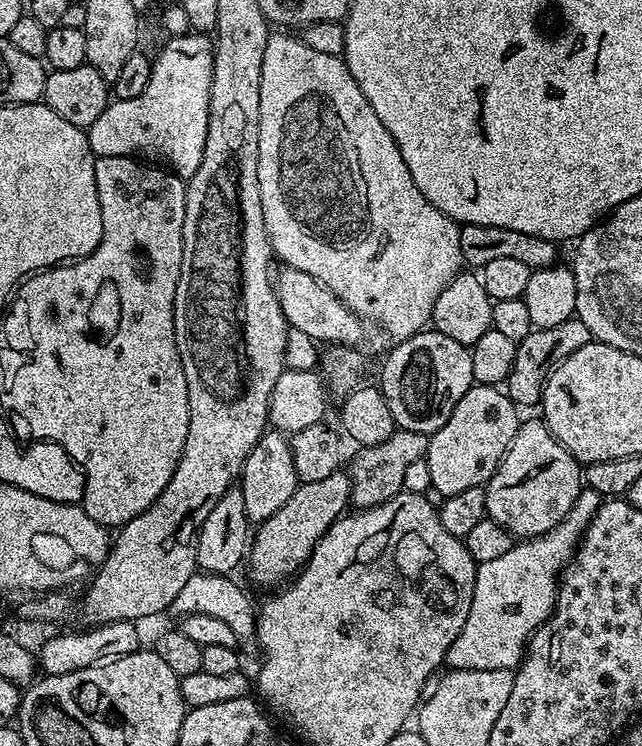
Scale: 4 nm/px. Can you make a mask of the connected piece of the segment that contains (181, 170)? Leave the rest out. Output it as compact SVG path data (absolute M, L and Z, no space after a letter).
M204 34L174 36L165 41L160 48L160 53L152 60L152 73L150 82L146 82L146 90L142 90L138 98L113 99L108 108L102 110L102 114L98 114L98 122L94 122L87 128L86 135L92 155L97 158L130 156L144 162L167 166L177 176L187 178L196 173L198 166L202 164L202 154L206 150L214 44Z

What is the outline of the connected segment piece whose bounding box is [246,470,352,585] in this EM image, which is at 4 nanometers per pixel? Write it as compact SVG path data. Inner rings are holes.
M338 470L319 482L297 483L294 494L278 514L259 521L246 553L246 569L256 584L276 584L295 577L310 558L314 546L330 530L330 526L345 515L352 497L352 477Z

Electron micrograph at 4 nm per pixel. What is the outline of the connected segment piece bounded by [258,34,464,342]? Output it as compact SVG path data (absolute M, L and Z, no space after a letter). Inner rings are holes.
M272 34L272 35L269 35L269 37L268 37L268 41L267 41L267 42L266 42L266 54L265 54L265 55L264 55L264 57L263 57L263 58L262 58L262 82L261 82L261 83L260 83L260 133L259 133L259 134L258 134L258 190L259 190L259 191L260 191L260 193L261 193L261 194L262 194L262 218L263 218L263 219L264 219L264 221L265 221L265 222L266 222L266 234L267 234L267 235L268 235L268 240L269 240L269 242L271 242L271 243L272 243L272 251L273 251L273 253L275 253L275 255L276 255L276 256L277 256L277 257L279 257L279 259L280 259L280 256L281 256L281 258L282 258L282 259L284 259L284 261L283 261L283 263L284 263L284 264L285 264L285 265L287 265L287 267L289 267L289 268L297 268L297 269L298 269L298 270L302 270L302 271L303 271L303 272L305 272L305 273L306 273L306 274L310 274L310 275L311 275L311 276L312 276L312 277L314 277L314 278L315 278L315 279L316 279L316 280L317 280L317 281L318 281L318 282L322 282L322 283L323 283L323 284L324 284L324 285L325 285L325 286L326 286L326 287L327 287L327 288L329 288L329 290L330 290L330 291L332 291L332 293L334 293L334 294L335 294L335 296L337 296L337 298L339 298L339 300L340 300L340 301L342 301L342 302L343 302L343 303L344 303L344 305L345 305L345 306L346 306L346 307L347 307L347 308L349 308L349 309L350 309L350 310L351 310L351 311L352 311L352 313L354 313L354 314L355 314L355 315L356 315L356 316L358 316L358 317L360 317L360 319L361 319L361 320L363 320L363 321L365 321L365 322L367 322L367 323L368 323L368 324L369 324L369 325L372 325L372 324L377 324L377 326L378 326L378 327L380 327L380 328L385 328L385 330L386 330L386 331L388 331L388 332L389 332L389 334L390 334L390 335L392 335L392 336L393 336L393 338L394 338L394 339L393 339L393 341L396 341L396 342L399 342L399 341L402 341L402 340L405 340L405 339L406 339L406 338L410 338L410 337L411 337L411 336L412 336L412 335L414 335L414 334L415 334L415 332L423 332L423 331L425 331L425 329L427 329L427 328L428 328L428 327L429 327L429 324L430 324L430 321L431 321L431 318L432 318L432 311L433 311L433 310L434 310L434 302L435 302L435 301L436 301L436 299L437 299L437 298L438 298L438 294L442 294L442 290L446 290L446 286L447 286L447 285L448 285L448 283L449 283L449 282L450 282L450 281L451 281L451 280L452 280L452 279L454 279L454 278L455 278L455 276L459 276L459 275L460 275L460 273L461 273L461 271L462 271L462 265L463 265L463 264L464 264L464 259L463 259L463 258L462 258L462 246L458 246L458 238L459 238L459 237L460 237L460 225L459 225L459 224L457 224L457 223L456 223L456 221L454 221L454 220L451 220L451 218L450 218L450 217L448 217L448 216L447 216L447 215L446 215L446 214L442 214L442 210L438 210L438 206L434 206L434 205L433 205L433 204L431 204L431 202L430 202L430 201L428 201L428 199L427 199L427 198L426 198L426 197L425 197L425 196L424 196L424 195L423 195L423 194L422 194L422 190L418 190L418 186L414 186L414 178L410 178L410 174L409 174L409 173L408 173L408 171L407 171L407 170L406 170L406 162L402 162L402 154L401 154L401 153L400 153L400 151L399 151L399 150L398 150L398 146L397 146L397 145L396 145L396 143L395 143L395 142L394 142L394 138L390 138L390 130L386 130L386 126L382 126L382 122L378 122L378 114L374 114L374 106L370 106L370 102L366 102L366 94L362 94L362 90L358 90L358 82L354 82L354 78L353 78L353 77L352 77L352 75L351 75L351 74L350 74L350 70L349 70L349 69L348 69L348 68L347 68L347 67L346 67L346 65L345 65L345 64L344 64L344 58L343 58L343 56L335 56L335 55L334 55L334 54L321 54L321 53L320 53L320 51L318 51L318 50L310 50L310 46L306 46L306 45L305 45L305 44L304 44L304 42L303 42L303 39L300 39L300 38L297 38L297 37L296 37L296 40L295 40L295 38L294 38L294 37L292 37L292 36L295 36L295 35L292 35L292 34L284 34L284 35L288 35L288 36L276 36L276 34Z

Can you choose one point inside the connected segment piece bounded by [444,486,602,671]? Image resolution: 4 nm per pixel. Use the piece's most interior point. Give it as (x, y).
(513, 594)

